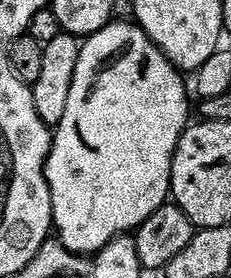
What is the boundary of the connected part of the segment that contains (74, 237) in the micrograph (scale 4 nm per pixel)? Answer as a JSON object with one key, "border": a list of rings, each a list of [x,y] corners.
{"border":[[[110,19],[103,28],[89,34],[81,41],[79,59],[75,59],[75,75],[71,75],[71,91],[67,91],[67,107],[63,111],[63,119],[59,119],[59,123],[52,130],[49,154],[45,160],[45,178],[47,187],[51,191],[52,228],[55,230],[55,237],[68,251],[75,254],[94,255],[98,253],[109,240],[136,230],[137,226],[143,223],[143,219],[147,219],[147,215],[151,215],[151,211],[166,204],[167,198],[170,196],[171,159],[175,147],[179,143],[179,135],[190,120],[189,93],[185,90],[185,81],[181,78],[184,76],[179,72],[177,66],[171,64],[165,52],[136,23],[129,19],[117,20]]]}

